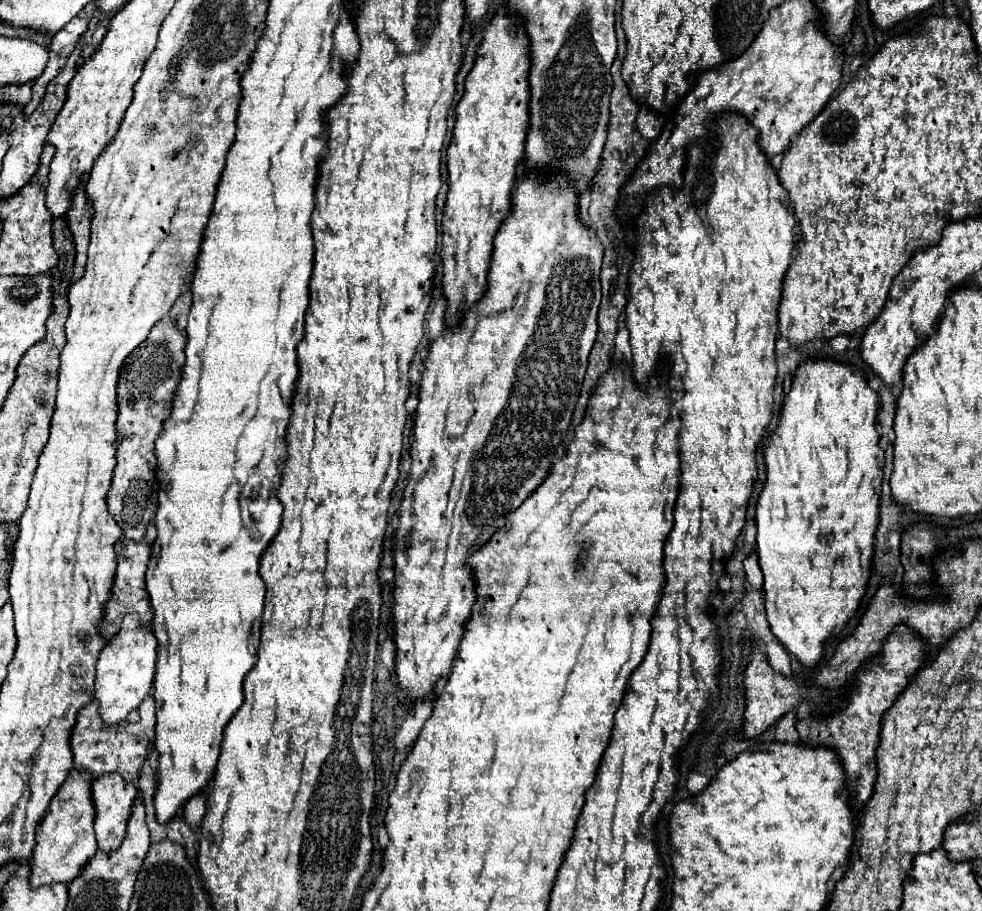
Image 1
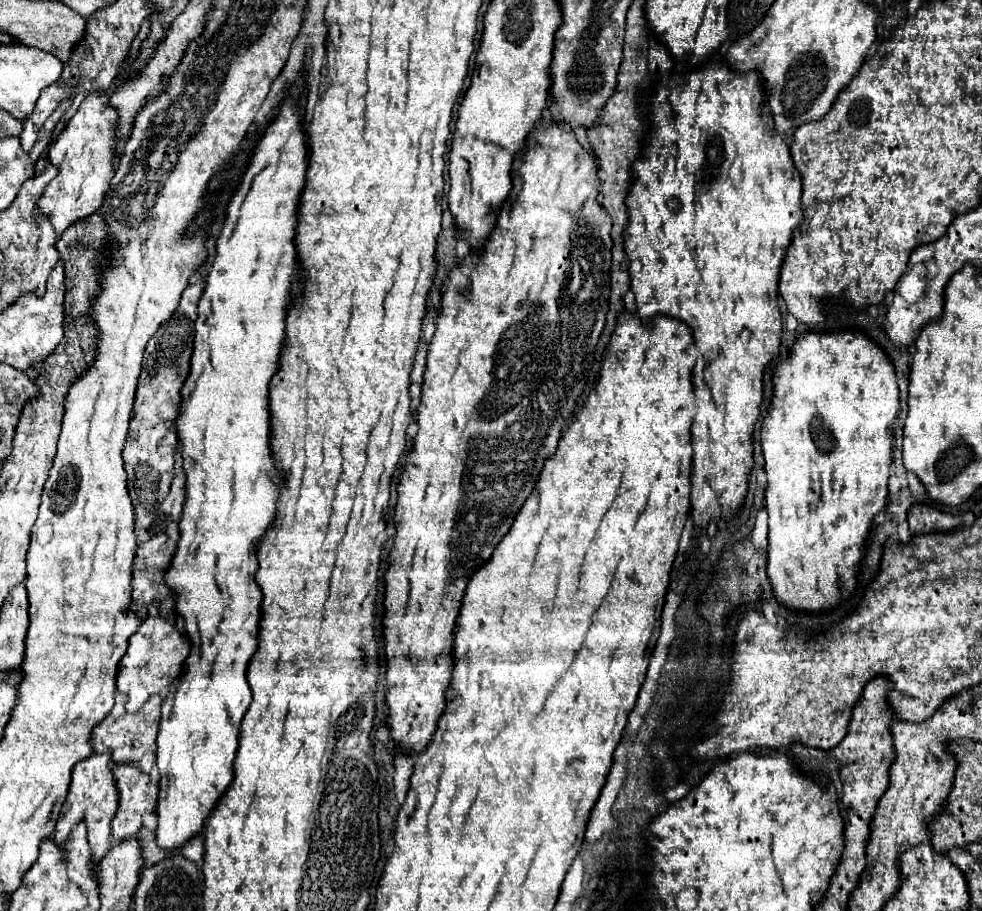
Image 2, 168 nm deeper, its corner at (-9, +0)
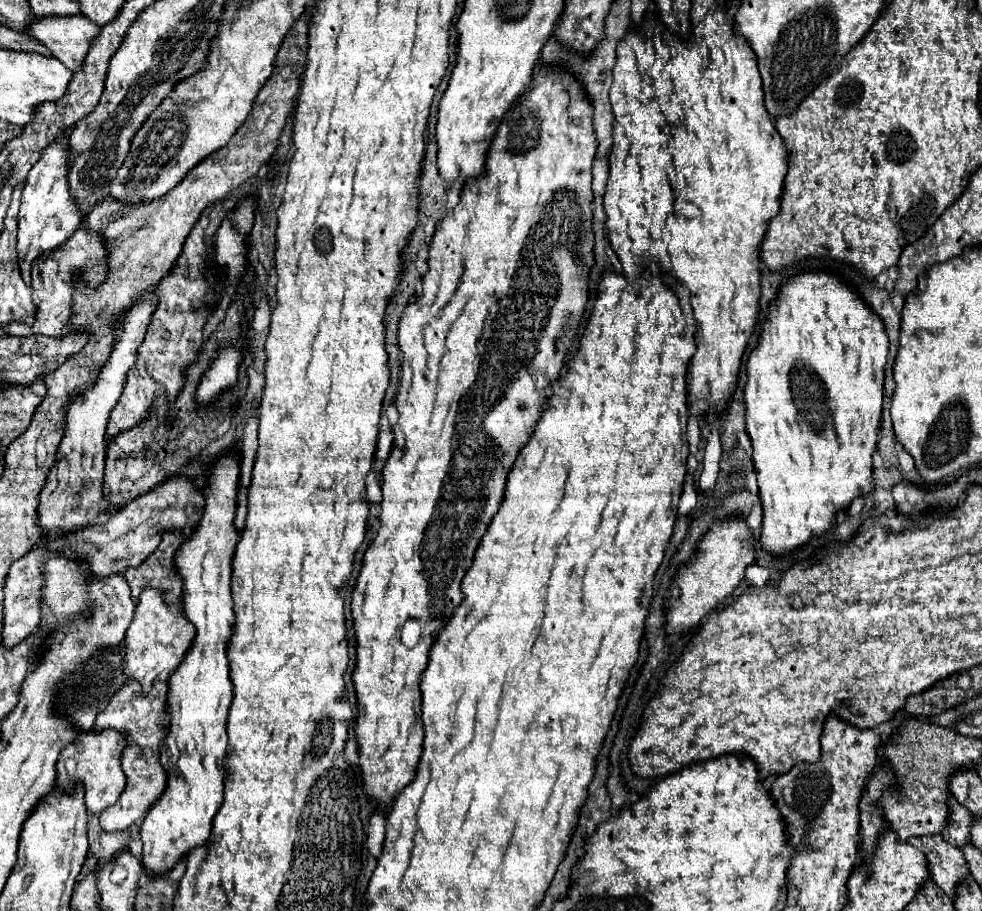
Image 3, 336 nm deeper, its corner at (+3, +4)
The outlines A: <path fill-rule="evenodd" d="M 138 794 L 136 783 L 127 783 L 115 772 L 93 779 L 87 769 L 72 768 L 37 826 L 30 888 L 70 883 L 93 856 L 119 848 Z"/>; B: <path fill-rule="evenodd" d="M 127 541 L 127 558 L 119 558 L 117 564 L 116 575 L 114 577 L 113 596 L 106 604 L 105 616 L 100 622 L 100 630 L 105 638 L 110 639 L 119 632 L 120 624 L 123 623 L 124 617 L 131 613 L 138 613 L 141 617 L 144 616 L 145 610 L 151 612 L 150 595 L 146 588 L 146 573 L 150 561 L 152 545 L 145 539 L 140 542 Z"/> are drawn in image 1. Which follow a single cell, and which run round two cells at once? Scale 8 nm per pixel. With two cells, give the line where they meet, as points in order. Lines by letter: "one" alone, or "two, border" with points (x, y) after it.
A: two, border (93, 779), (91, 783), (91, 794), (95, 811), (93, 830), (99, 851)
B: one

